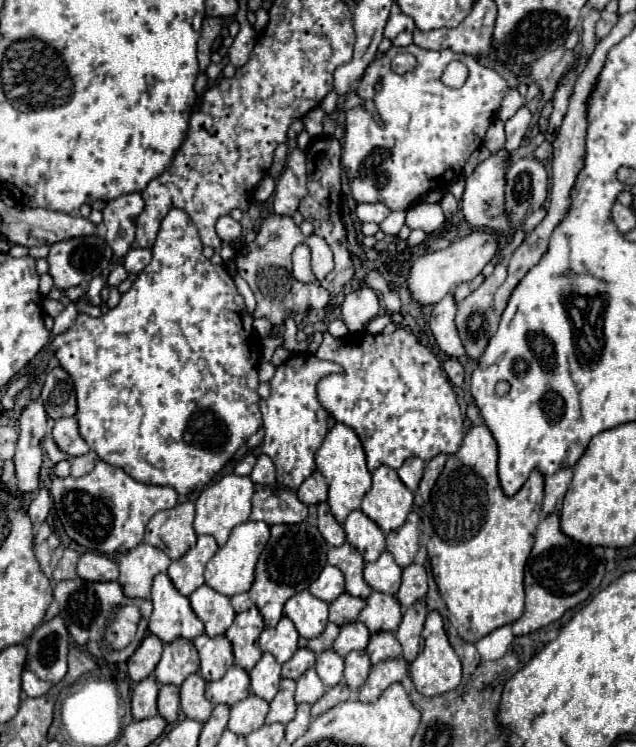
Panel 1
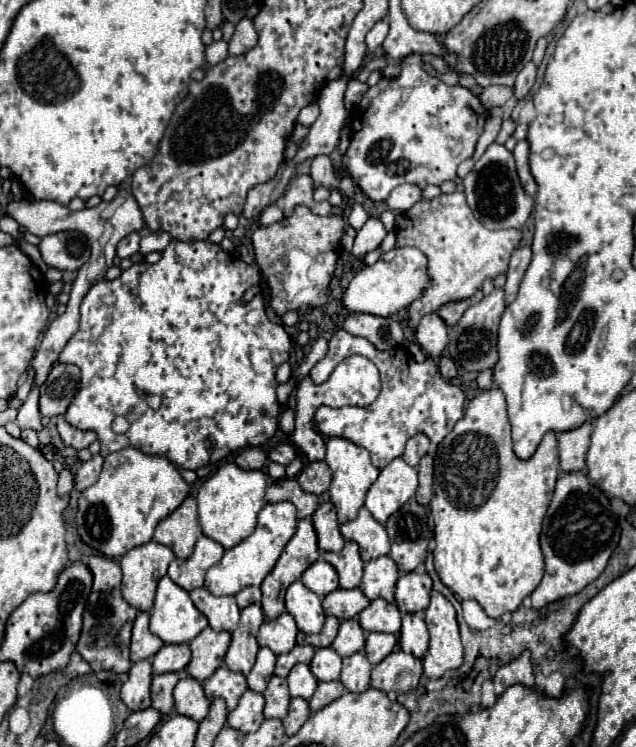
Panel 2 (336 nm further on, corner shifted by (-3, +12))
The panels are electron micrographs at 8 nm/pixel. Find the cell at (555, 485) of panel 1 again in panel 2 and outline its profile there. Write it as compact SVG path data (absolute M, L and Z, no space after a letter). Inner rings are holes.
M584 422L578 428L558 434L562 472L582 470L586 466L586 452L590 446L590 434L592 434L592 422Z

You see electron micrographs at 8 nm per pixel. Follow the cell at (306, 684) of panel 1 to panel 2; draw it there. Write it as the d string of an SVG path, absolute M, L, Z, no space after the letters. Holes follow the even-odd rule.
M296 664L290 674L288 674L288 688L290 688L290 696L298 696L298 698L304 698L304 700L310 700L316 686L318 686L318 680L312 676L310 668L306 664Z

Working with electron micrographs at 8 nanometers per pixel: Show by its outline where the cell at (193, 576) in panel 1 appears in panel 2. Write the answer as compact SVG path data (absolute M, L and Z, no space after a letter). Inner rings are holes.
M200 536L196 546L194 546L194 552L190 558L186 560L180 560L176 558L170 568L168 568L168 576L184 590L194 590L194 588L200 588L204 584L204 576L206 576L206 570L210 566L214 566L216 562L220 562L224 556L224 548L214 542L212 538L208 536Z

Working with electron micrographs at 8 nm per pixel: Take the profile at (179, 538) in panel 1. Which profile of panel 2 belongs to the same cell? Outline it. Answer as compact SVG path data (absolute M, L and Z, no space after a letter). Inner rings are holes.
M188 496L168 518L164 518L154 532L154 542L168 546L178 558L188 558L202 534L196 518L196 498Z

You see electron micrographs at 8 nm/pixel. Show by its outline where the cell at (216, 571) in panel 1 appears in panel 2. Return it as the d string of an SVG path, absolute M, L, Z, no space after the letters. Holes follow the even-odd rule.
M292 502L266 504L258 514L258 526L252 532L252 536L242 540L238 546L226 550L224 558L206 572L204 588L214 596L234 596L246 586L260 586L266 574L274 568L288 540L294 536L296 524L298 524L298 516L296 516L296 506Z

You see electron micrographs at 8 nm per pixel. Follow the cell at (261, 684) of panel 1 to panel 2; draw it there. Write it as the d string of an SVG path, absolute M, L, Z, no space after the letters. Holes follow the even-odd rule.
M260 648L256 662L254 662L250 674L246 676L248 688L254 690L254 692L264 692L268 680L274 676L274 664L276 664L274 652L268 650L268 648Z

